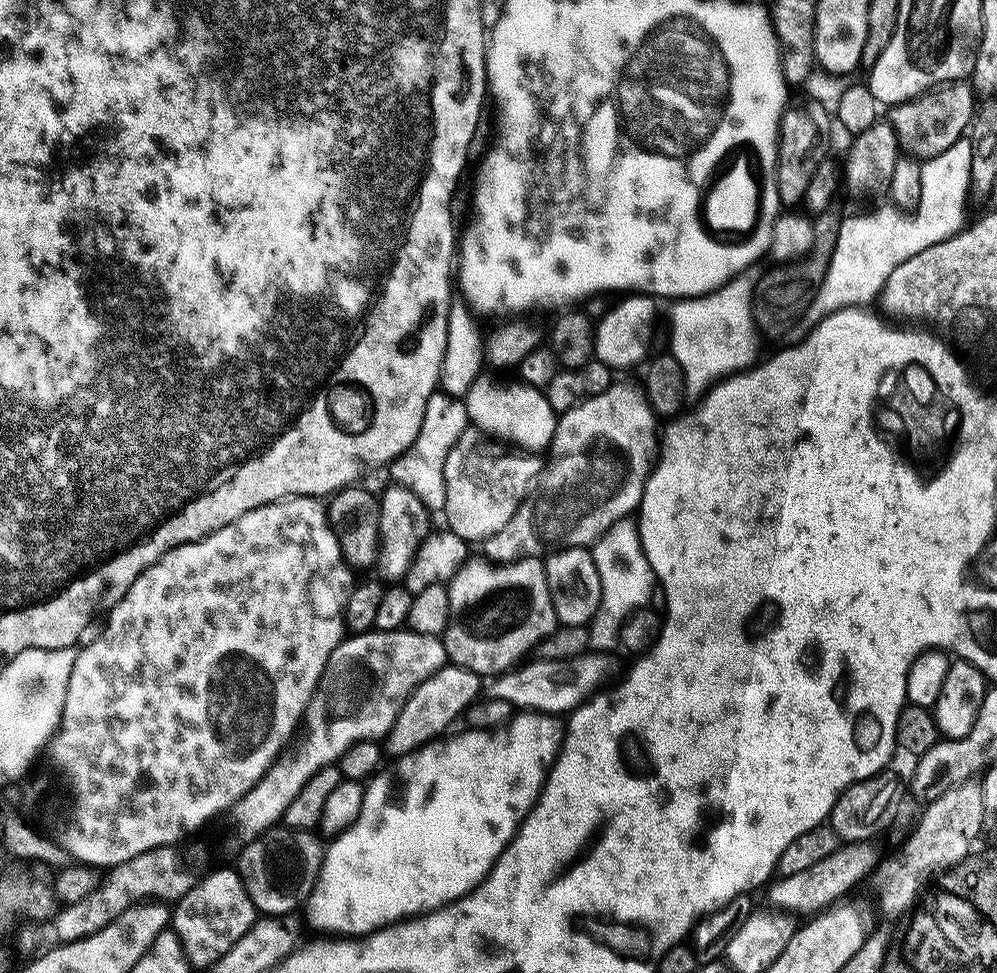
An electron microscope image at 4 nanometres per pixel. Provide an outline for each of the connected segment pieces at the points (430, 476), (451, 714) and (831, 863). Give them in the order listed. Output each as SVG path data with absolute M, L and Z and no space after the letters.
M443 390L434 391L423 401L422 430L418 430L418 438L404 452L392 461L390 471L397 485L408 488L428 507L429 513L440 514L446 502L446 486L444 485L444 467L446 458L456 440L469 425L467 408L463 399L449 396Z
M449 663L438 669L430 678L426 678L426 682L422 682L422 686L418 686L414 694L410 694L394 726L388 731L386 743L388 743L388 752L392 758L410 756L428 741L447 733L448 726L456 716L463 717L468 709L477 703L479 696L476 695L480 692L480 684L482 684L482 678L479 674L460 668L454 663Z
M850 842L841 845L834 854L830 854L817 865L810 866L808 870L779 877L767 889L769 902L774 907L781 908L781 913L797 912L798 915L804 916L800 918L808 918L823 912L826 908L831 908L871 870L874 856L869 847L871 845L866 842Z

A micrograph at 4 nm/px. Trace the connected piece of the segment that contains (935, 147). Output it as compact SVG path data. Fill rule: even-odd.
M967 79L950 80L935 90L925 92L923 96L895 105L891 109L890 123L901 145L918 158L931 158L954 146L954 142L965 139L967 132L964 131L967 130L968 123L972 120L972 111L976 108L973 85L968 83Z

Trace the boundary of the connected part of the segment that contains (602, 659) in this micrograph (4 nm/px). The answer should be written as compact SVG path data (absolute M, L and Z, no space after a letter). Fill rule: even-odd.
M583 654L569 660L539 659L533 664L524 662L507 672L501 672L491 681L491 699L510 702L516 710L549 714L571 713L573 708L577 708L588 698L592 690L590 688L603 678L609 657L604 654Z

